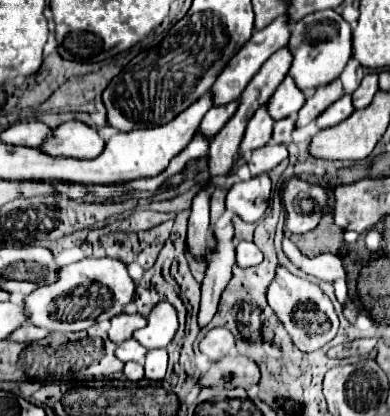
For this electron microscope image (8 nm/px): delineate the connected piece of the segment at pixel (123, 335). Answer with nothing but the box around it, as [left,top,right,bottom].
[109,313,145,343]

